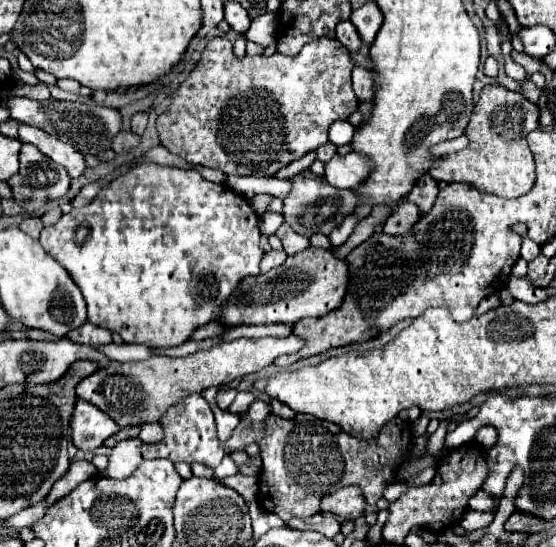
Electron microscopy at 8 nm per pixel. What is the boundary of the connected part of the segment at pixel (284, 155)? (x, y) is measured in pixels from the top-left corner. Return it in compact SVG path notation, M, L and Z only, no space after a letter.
M213 37L211 41L207 41L205 49L201 51L201 59L197 61L197 65L193 67L193 71L187 75L187 79L173 91L171 95L171 105L165 113L161 113L157 117L157 133L159 133L159 139L161 139L161 145L173 153L173 155L179 155L183 159L187 159L189 163L197 163L197 165L203 165L203 167L211 167L211 169L219 169L223 171L225 175L243 175L243 177L273 177L279 169L287 167L289 163L301 159L303 155L315 151L319 145L327 143L327 129L333 121L337 119L349 119L351 113L357 109L359 101L351 89L351 71L353 71L355 63L351 59L351 53L345 45L339 43L339 39L327 39L327 37L321 37L319 41L313 41L313 43L307 43L297 55L281 55L281 53L273 53L269 57L265 55L245 55L245 57L237 57L233 53L233 43L225 37Z

